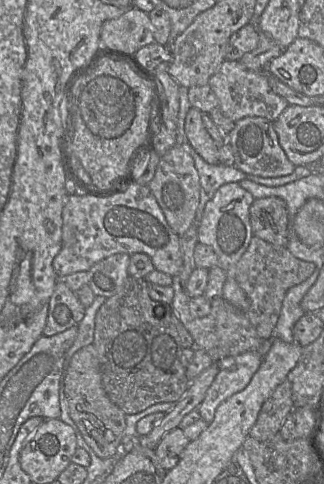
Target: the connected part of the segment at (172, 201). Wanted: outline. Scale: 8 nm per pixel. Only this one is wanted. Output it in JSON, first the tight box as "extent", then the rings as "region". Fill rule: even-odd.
{"extent":[148,144,200,236],"region":[[[176,144],[160,157],[155,175],[148,187],[171,229],[178,236],[182,236],[194,223],[200,200],[200,178],[192,156],[181,145]]]}

